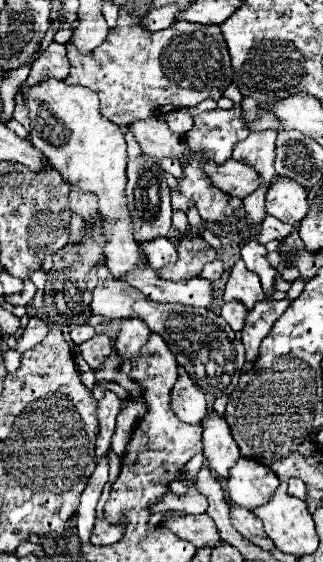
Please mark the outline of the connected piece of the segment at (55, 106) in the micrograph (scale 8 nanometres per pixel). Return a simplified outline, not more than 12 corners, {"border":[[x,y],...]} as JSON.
{"border":[[21,87],[29,141],[99,201],[103,257],[145,265],[127,211],[123,129],[87,87]]}

